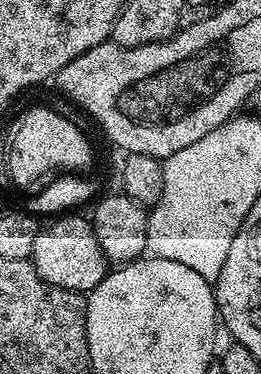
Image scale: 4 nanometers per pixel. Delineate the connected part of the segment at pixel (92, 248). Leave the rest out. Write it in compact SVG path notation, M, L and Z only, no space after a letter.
M74 216L59 217L51 221L54 223L50 230L43 229L38 233L30 258L38 275L50 286L75 292L89 292L96 288L96 284L100 284L100 280L104 280L108 273L108 259L100 248L91 219L70 217Z

